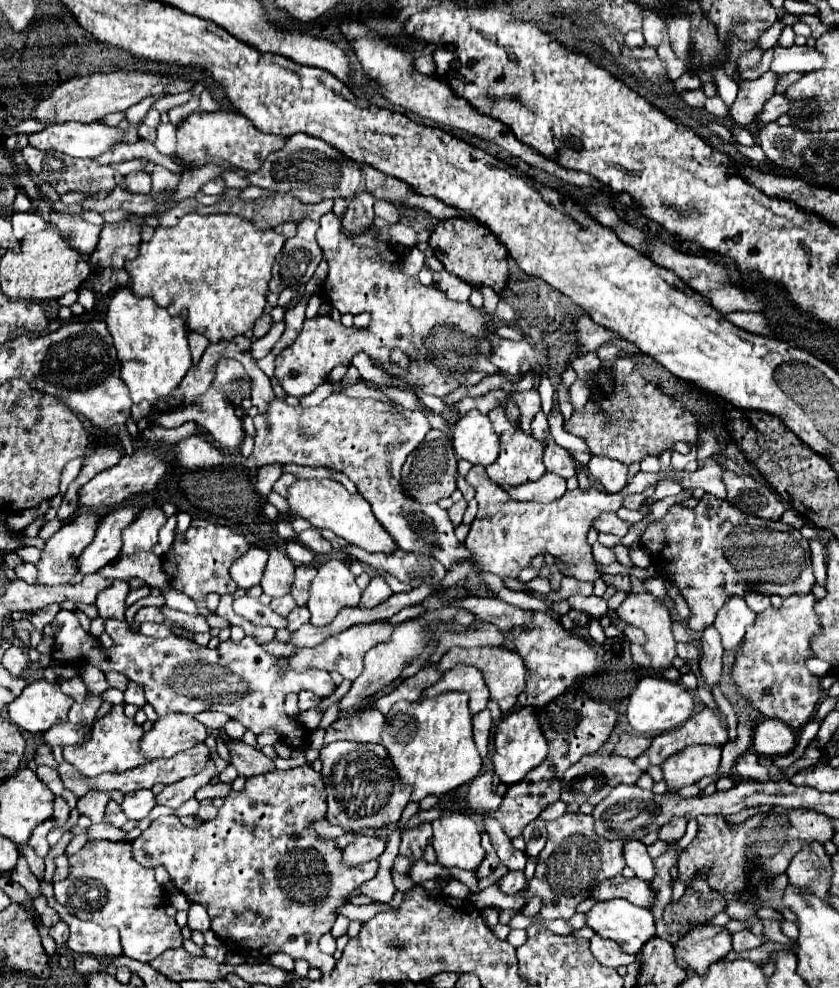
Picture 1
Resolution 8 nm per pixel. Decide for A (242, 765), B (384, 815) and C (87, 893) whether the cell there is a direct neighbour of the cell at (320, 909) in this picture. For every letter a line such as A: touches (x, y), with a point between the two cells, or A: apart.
A: touches (261, 774)
B: touches (326, 794)
C: touches (138, 860)

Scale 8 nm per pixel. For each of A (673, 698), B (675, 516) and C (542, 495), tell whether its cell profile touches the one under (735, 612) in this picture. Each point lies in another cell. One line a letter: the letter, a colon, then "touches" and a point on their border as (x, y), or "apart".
A: apart
B: touches (723, 605)
C: apart

